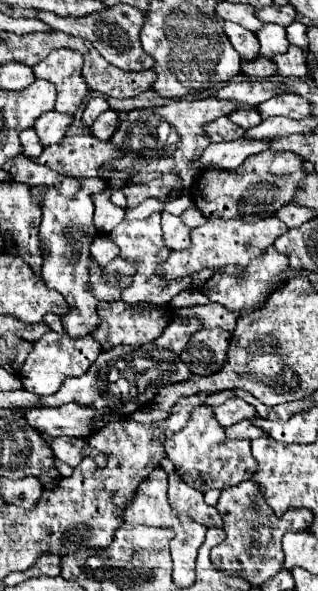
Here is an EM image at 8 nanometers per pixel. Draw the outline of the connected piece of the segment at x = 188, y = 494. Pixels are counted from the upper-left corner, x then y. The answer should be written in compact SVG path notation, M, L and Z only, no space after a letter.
M176 473L168 475L168 479L170 479L168 501L176 513L184 513L204 527L222 527L224 525L218 509L206 505L204 495L200 491L188 487Z

